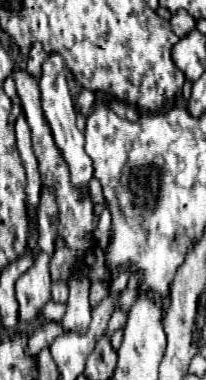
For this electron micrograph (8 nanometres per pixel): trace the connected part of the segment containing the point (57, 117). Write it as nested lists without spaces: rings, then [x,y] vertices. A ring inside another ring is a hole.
[[[52,53],[46,55],[44,59],[44,67],[40,73],[40,91],[42,91],[42,109],[44,115],[52,127],[54,139],[58,149],[62,151],[68,167],[70,167],[70,177],[72,183],[76,187],[88,187],[88,181],[94,175],[94,167],[92,167],[92,159],[86,155],[84,151],[84,135],[82,131],[76,127],[76,113],[74,113],[74,97],[68,91],[68,83],[66,83],[66,67],[64,67],[64,59],[60,59],[60,55]]]

